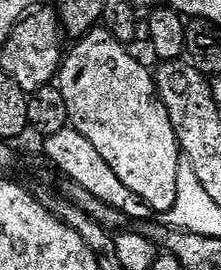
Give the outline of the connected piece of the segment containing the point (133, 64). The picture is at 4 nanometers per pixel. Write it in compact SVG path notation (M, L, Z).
M99 26L87 33L78 41L75 49L64 55L59 69L57 83L61 94L65 94L65 106L69 106L70 127L75 128L93 146L97 146L97 154L113 166L113 174L133 190L133 194L141 197L150 206L152 213L168 212L177 202L177 174L181 167L181 149L179 139L173 130L173 122L163 105L162 98L155 88L152 69L146 68L106 28Z

